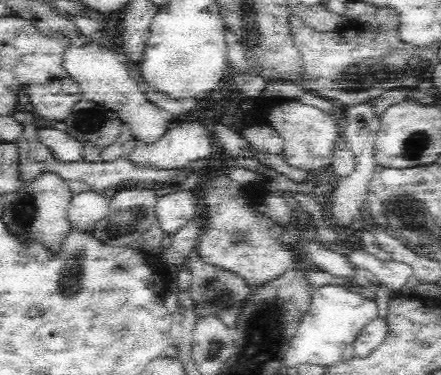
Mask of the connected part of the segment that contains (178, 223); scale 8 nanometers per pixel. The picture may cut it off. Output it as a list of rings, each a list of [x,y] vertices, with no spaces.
[[[187,191],[165,194],[155,200],[153,218],[163,231],[163,236],[172,237],[178,230],[187,226],[195,218],[196,198]]]

